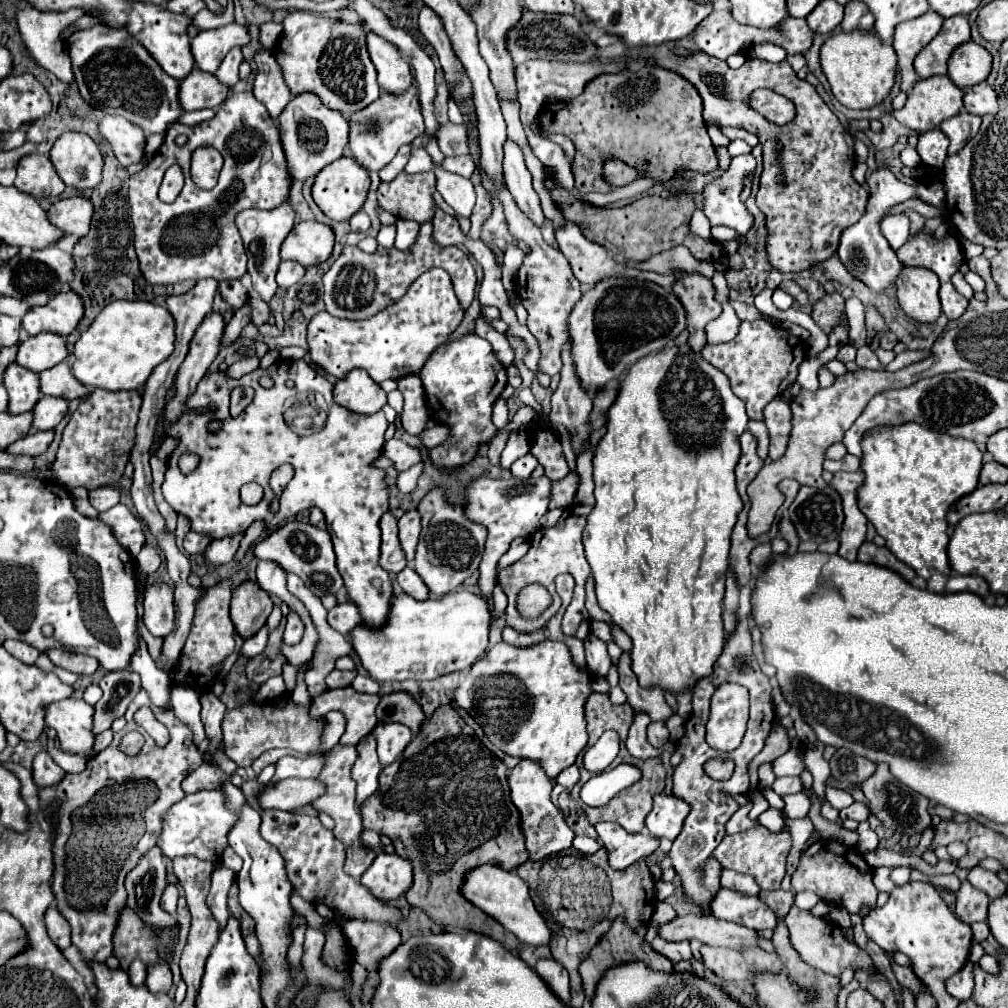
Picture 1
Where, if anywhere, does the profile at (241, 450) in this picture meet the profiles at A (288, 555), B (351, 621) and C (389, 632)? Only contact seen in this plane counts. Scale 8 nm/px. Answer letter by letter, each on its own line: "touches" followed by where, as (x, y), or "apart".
A: touches (335, 556)
B: touches (358, 610)
C: touches (385, 622)

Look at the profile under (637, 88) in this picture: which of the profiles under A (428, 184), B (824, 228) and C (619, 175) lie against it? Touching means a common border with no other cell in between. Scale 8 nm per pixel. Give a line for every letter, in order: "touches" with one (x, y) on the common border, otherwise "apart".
A: apart
B: touches (688, 82)
C: touches (630, 166)

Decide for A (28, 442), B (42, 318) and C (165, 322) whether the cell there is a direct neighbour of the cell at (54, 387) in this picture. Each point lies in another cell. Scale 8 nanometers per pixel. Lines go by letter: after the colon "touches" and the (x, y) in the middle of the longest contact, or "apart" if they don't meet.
A: apart
B: apart
C: touches (77, 378)

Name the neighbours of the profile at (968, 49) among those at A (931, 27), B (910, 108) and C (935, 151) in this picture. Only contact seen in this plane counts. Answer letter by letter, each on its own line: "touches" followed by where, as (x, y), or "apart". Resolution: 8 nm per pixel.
A: apart
B: touches (953, 82)
C: apart

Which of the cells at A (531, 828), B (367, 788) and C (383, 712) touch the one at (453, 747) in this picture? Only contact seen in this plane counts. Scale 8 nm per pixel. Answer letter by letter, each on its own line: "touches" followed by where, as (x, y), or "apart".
A: touches (519, 814)
B: touches (376, 789)
C: touches (421, 726)

